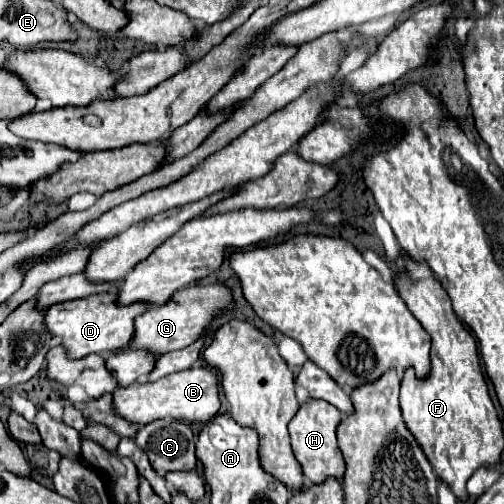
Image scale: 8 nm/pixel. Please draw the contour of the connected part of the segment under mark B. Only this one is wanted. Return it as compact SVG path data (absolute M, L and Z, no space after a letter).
M191 367L187 371L171 373L153 383L131 383L131 387L113 391L113 411L135 425L147 425L157 419L207 423L217 415L219 407L219 381L215 371L207 367Z

